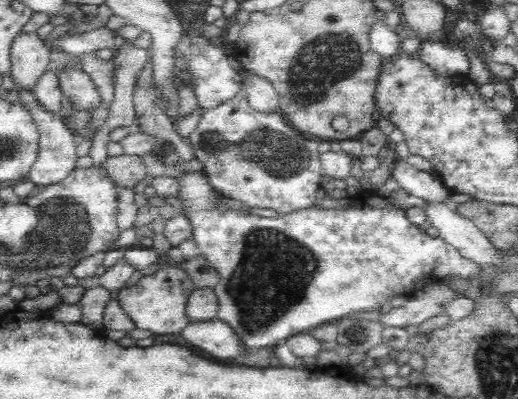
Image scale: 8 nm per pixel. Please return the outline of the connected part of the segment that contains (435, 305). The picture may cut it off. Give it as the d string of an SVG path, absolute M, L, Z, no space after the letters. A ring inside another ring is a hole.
M429 283L416 290L404 305L393 307L379 314L379 322L385 327L403 328L419 326L432 316L443 313L445 304L462 296L445 283Z

